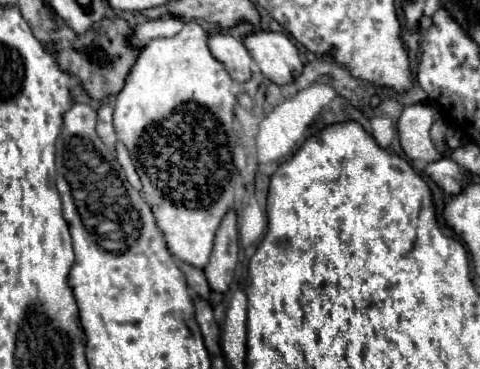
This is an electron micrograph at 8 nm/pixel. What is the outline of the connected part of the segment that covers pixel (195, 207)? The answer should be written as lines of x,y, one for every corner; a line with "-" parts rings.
185,22
179,34
151,40
139,52
131,72
127,74
113,112
117,140
121,140
131,154
135,170
143,182
143,196
157,218
157,226
169,252
179,262
187,262
199,270
209,262
215,232
223,216
235,204
235,186
239,182
239,172
233,164
233,106
237,104
237,98
231,92
233,80
225,72
223,64
213,60
213,54
205,44
205,36
207,32
197,22

